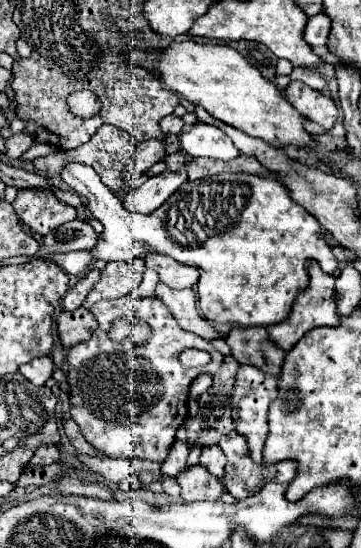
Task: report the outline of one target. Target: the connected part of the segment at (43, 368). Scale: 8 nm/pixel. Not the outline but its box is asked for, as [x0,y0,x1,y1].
[19,356,53,386]

